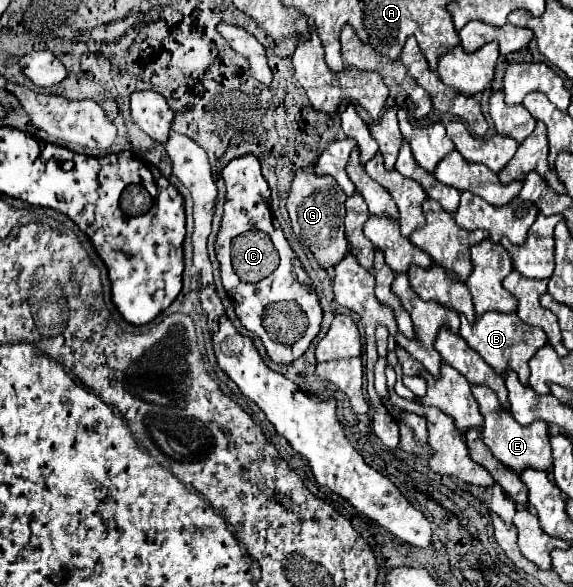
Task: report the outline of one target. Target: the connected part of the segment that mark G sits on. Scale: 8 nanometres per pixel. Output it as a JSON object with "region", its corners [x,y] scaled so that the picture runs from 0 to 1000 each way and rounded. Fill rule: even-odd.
{"region":[[[543,286],[518,290],[501,337],[501,361],[518,405],[546,429],[560,457],[585,457],[606,436],[609,416],[599,399],[602,341],[595,341],[595,320],[578,300],[553,300]]]}

